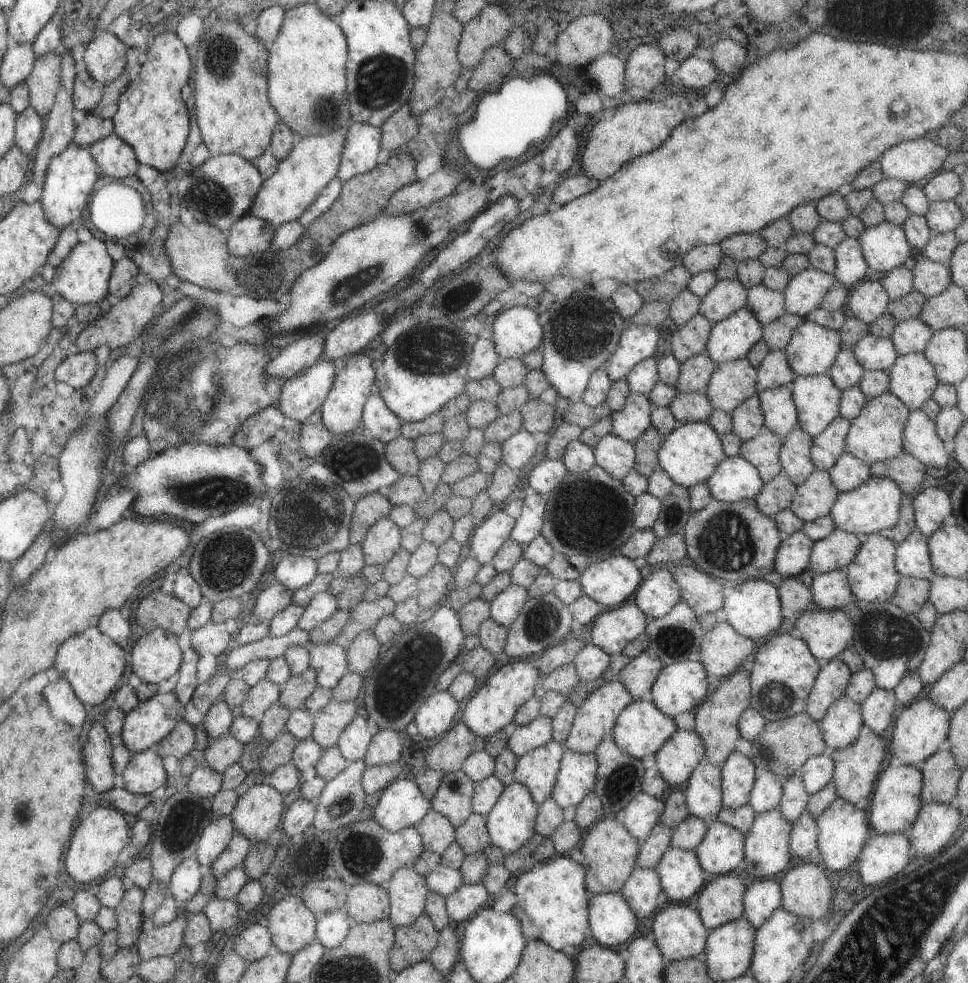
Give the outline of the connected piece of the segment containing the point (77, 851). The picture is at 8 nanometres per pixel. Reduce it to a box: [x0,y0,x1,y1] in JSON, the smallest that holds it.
[62,806,129,884]

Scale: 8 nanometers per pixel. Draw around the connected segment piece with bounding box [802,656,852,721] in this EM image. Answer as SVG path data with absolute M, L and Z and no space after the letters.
M836 656L821 663L813 686L809 689L803 713L818 721L835 700L843 696L852 672Z

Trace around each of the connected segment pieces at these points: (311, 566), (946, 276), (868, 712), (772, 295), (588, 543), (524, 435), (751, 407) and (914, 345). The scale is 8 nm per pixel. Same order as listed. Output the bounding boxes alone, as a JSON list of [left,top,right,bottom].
[[273,554,316,591],[909,258,951,298],[859,687,898,738],[744,283,784,326],[540,465,636,561],[500,428,537,469],[730,394,764,442],[890,317,932,355]]

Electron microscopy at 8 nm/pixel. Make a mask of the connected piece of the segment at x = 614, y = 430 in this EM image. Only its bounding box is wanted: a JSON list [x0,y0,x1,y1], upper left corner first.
[610,392,652,443]

